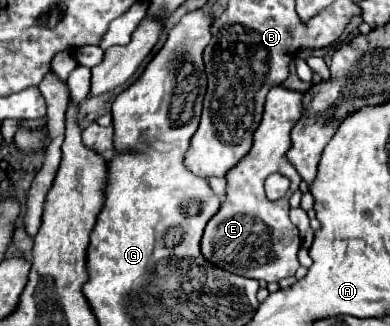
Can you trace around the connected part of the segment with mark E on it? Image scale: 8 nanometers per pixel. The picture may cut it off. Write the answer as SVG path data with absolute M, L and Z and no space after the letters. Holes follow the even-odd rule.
M282 85L268 91L262 123L254 133L254 145L250 153L226 175L226 201L222 203L220 211L208 221L202 237L204 257L226 271L270 283L292 277L300 267L296 257L300 249L300 235L288 219L288 199L298 189L302 179L296 173L294 165L288 161L286 153L290 149L290 131L302 117L302 97L304 93L286 89ZM270 173L282 173L292 181L290 191L278 201L270 201L264 193L264 179Z

